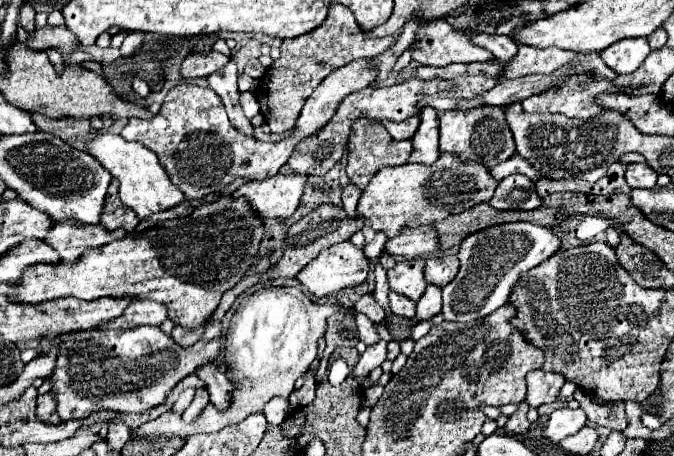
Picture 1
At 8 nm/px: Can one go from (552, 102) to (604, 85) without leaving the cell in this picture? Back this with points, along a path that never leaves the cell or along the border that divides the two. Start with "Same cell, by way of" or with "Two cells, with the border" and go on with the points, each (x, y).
Same cell, by way of (578, 96)

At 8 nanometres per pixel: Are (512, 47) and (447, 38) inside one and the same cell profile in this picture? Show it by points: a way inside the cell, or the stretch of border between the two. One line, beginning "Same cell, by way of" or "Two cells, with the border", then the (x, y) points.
Two cells, with the border (460, 31), (476, 46), (487, 48), (494, 54), (495, 59)

